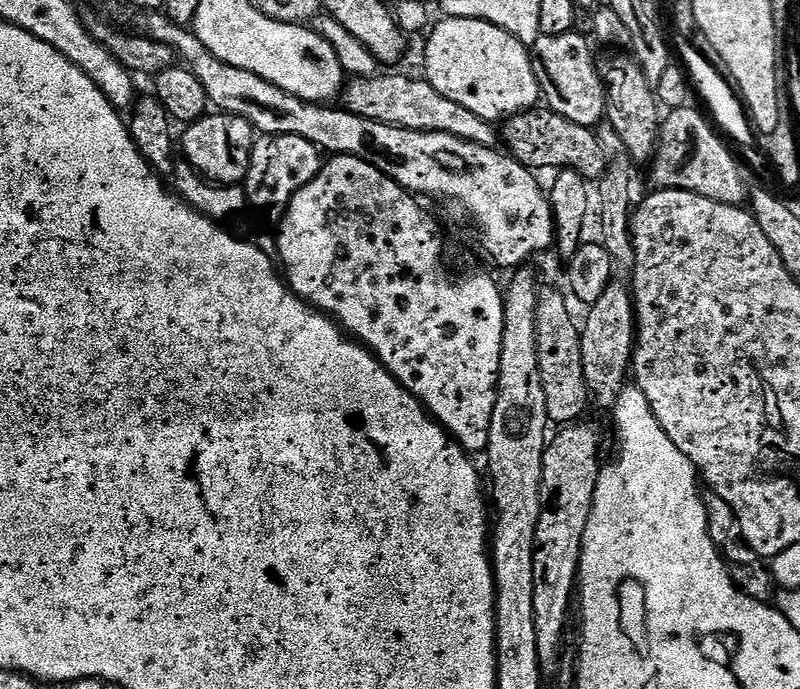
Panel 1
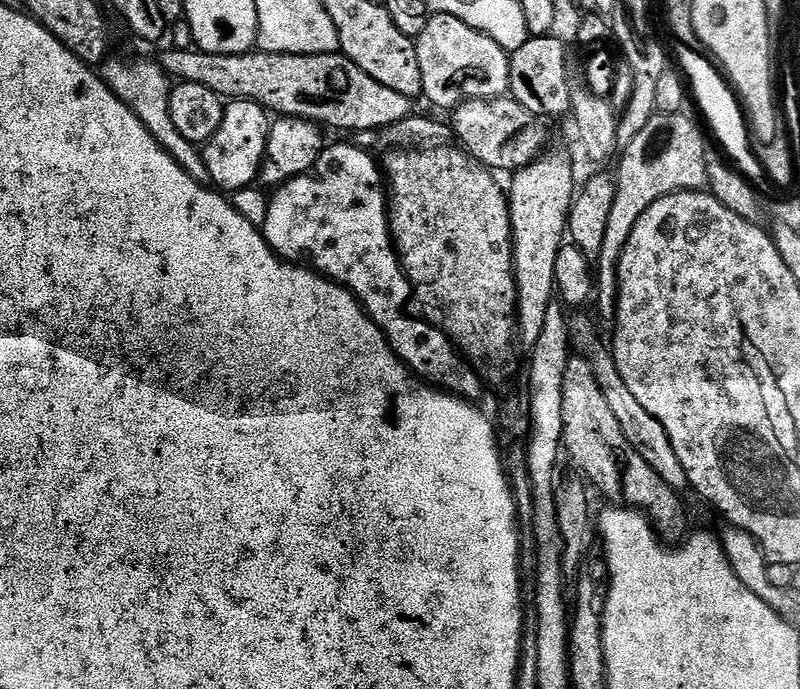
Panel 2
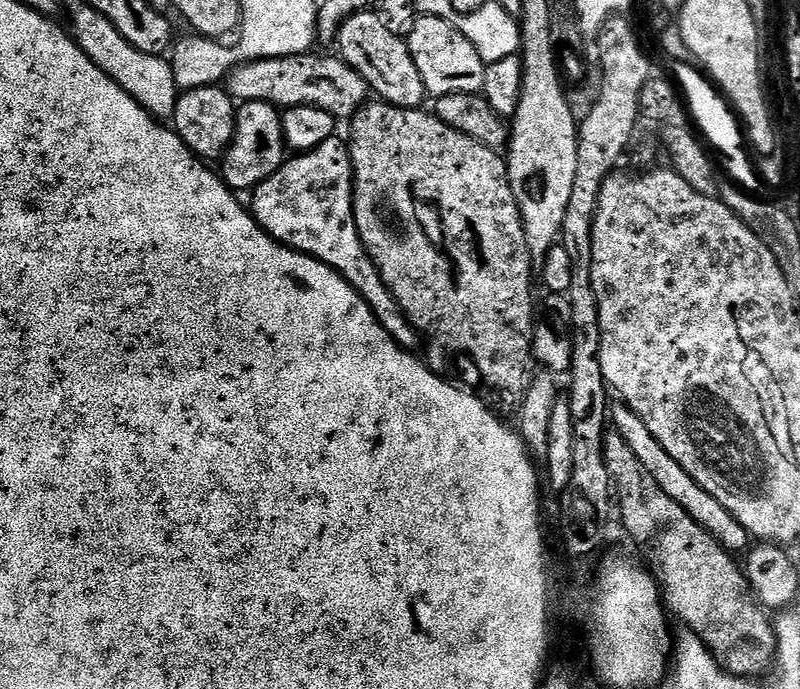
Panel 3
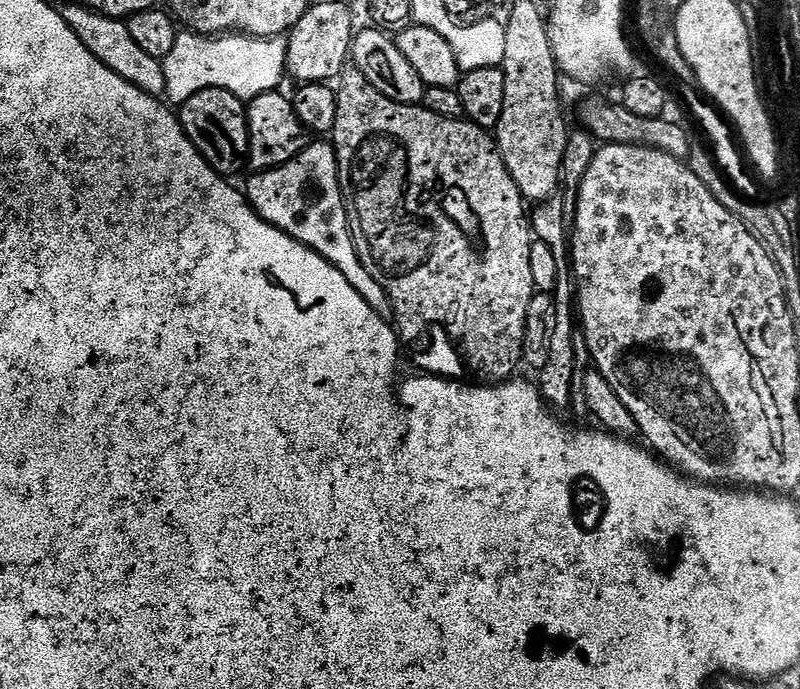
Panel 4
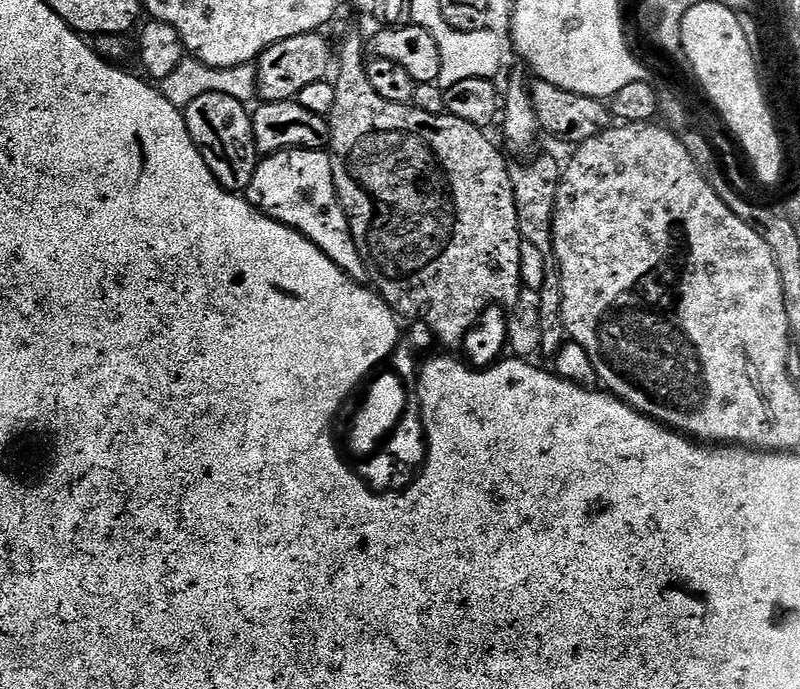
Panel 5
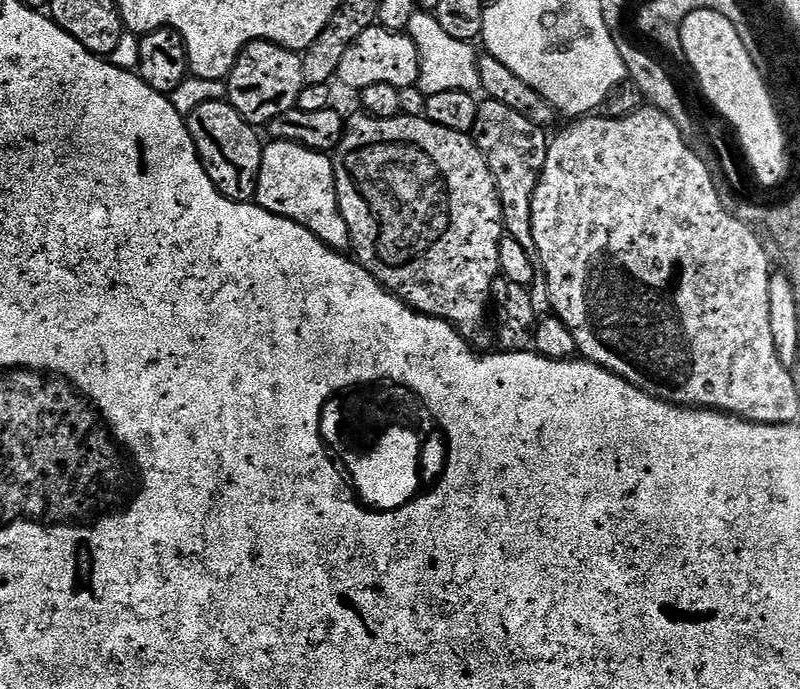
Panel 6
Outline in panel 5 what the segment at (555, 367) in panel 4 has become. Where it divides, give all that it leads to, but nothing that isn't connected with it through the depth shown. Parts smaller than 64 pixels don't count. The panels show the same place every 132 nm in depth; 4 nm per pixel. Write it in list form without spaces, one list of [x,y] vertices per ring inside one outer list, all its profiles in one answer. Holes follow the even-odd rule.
[[[548,154],[540,156],[532,162],[522,160],[515,162],[509,163],[508,173],[510,174],[511,185],[514,186],[520,237],[523,241],[539,249],[544,258],[546,268],[543,288],[539,291],[542,331],[539,353],[542,356],[546,355],[548,358],[554,358],[558,350],[566,342],[564,323],[561,318],[561,278],[560,271],[556,267],[556,256],[553,254],[552,240],[552,216],[556,207],[557,191],[560,189],[562,166],[558,164],[554,157]]]

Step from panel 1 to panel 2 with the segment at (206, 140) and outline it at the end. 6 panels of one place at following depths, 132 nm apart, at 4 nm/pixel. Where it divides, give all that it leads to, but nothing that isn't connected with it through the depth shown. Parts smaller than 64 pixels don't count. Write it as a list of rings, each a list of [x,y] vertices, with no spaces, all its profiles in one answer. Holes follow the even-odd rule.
[[[229,99],[225,103],[222,126],[218,126],[218,130],[202,150],[208,179],[217,189],[231,194],[239,188],[251,188],[257,183],[260,169],[266,160],[268,135],[273,125],[268,116],[270,117],[269,109],[257,100]]]

